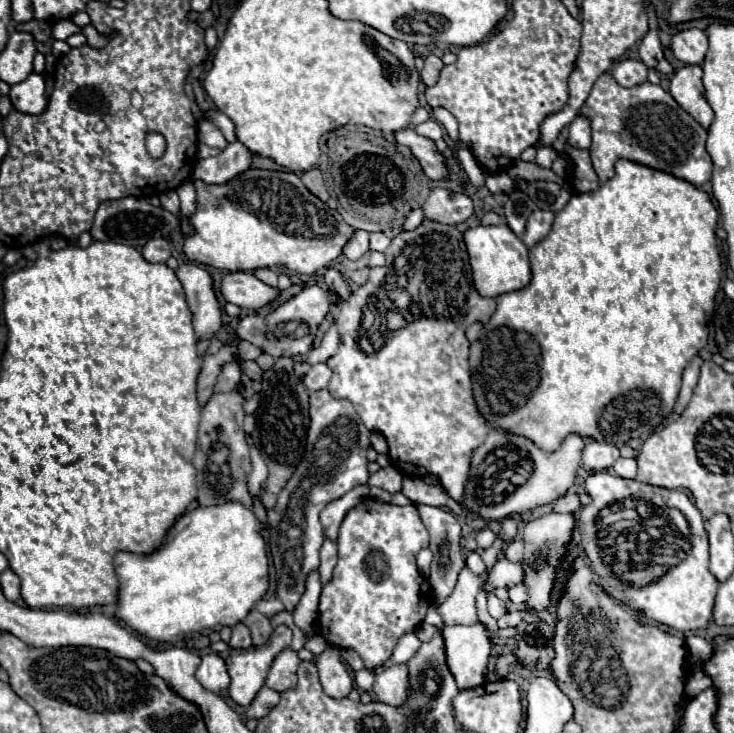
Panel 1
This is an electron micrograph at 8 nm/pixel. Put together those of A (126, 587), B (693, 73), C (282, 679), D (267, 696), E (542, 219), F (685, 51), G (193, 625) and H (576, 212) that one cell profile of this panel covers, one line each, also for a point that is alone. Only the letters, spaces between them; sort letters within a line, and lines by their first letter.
A G
B
C
D
E
F
H

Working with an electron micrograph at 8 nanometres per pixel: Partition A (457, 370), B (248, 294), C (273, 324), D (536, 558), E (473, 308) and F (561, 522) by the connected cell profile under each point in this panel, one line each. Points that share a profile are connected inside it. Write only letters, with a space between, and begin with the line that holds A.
A E
B
C
D F

